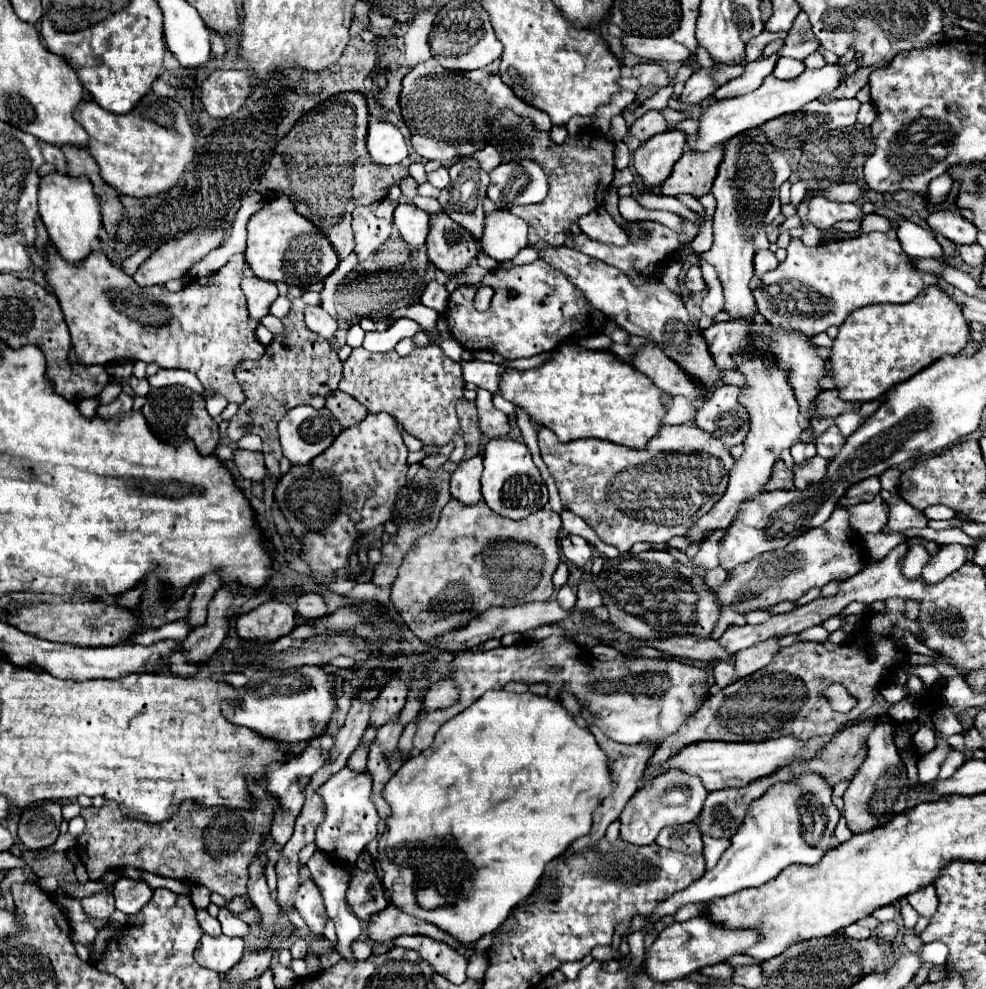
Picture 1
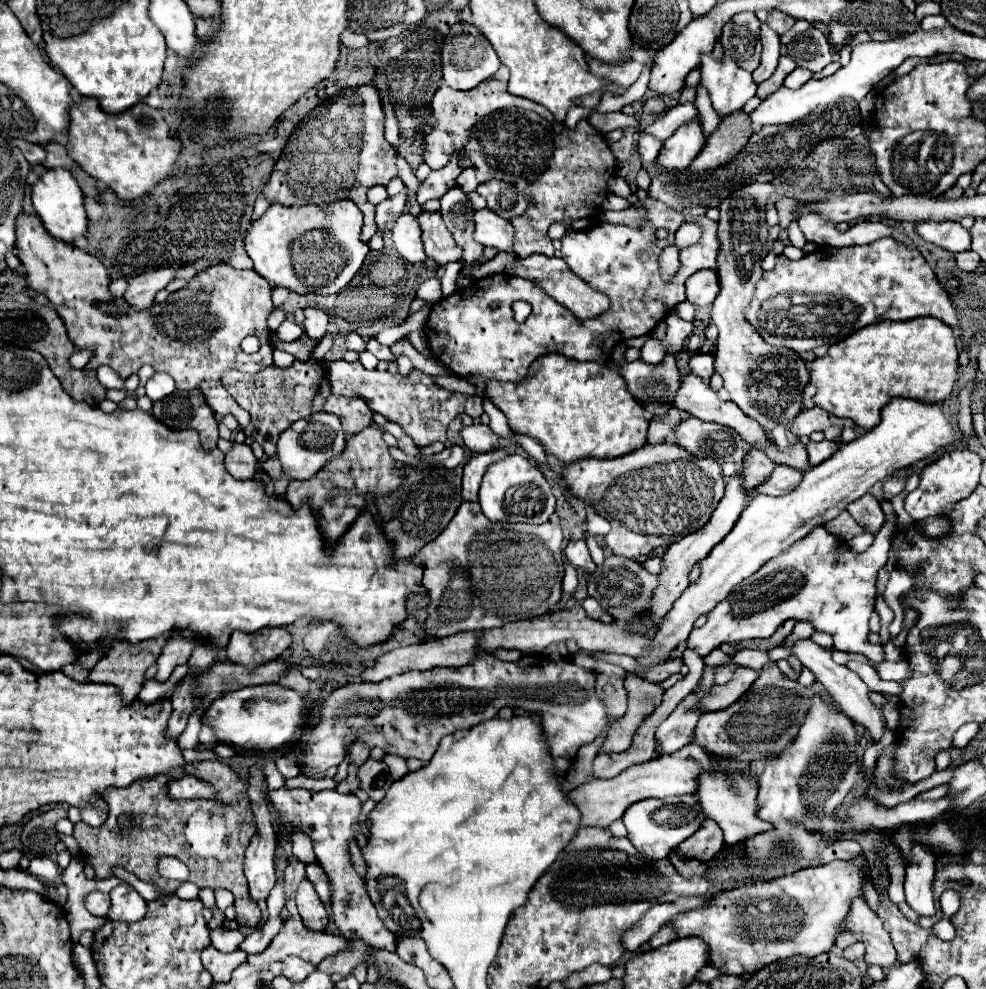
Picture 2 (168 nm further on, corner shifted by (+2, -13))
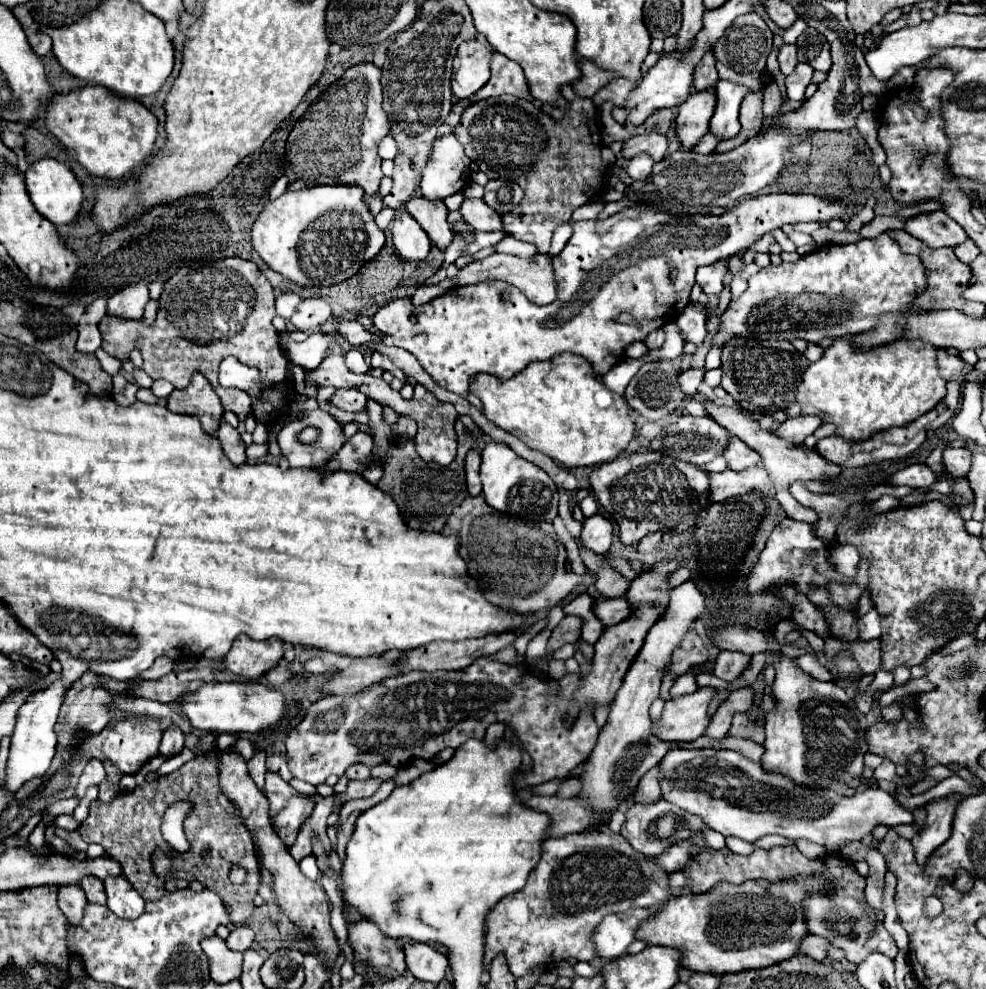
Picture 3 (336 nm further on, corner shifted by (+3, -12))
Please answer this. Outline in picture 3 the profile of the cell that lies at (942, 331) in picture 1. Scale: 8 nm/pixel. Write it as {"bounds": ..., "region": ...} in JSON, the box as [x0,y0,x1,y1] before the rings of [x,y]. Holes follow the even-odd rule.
{"bounds":[796,339,946,441],"region":[[[836,339],[822,355],[820,361],[810,363],[802,383],[796,391],[796,401],[802,407],[802,415],[818,415],[822,423],[832,423],[836,427],[834,435],[842,439],[862,441],[870,439],[874,431],[884,431],[890,427],[904,427],[912,423],[934,405],[938,405],[946,395],[946,381],[938,375],[936,365],[936,347],[922,345],[882,345],[872,351],[856,351],[848,345],[846,339]]]}

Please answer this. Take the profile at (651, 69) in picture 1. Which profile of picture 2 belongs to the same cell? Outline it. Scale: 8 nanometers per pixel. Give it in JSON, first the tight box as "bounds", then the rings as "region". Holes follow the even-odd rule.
{"bounds":[643,96,667,114],"region":[[[653,96],[653,98],[649,98],[645,104],[643,104],[643,112],[645,114],[659,114],[659,112],[663,112],[667,106],[665,106],[665,102],[663,102],[663,98],[661,96]]]}

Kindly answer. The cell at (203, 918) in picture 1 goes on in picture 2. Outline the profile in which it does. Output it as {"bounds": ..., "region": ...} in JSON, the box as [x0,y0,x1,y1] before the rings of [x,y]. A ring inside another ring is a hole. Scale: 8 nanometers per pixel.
{"bounds":[209,928,243,952],"region":[[[213,928],[209,930],[209,938],[211,938],[211,946],[215,946],[219,952],[233,952],[239,948],[239,942],[243,940],[243,932]]]}

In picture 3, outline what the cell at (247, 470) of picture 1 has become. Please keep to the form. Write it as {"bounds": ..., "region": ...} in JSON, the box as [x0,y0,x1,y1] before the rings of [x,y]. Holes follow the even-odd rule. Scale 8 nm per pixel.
{"bounds":[216,421,246,465],"region":[[[222,421],[220,427],[218,427],[216,437],[218,437],[220,443],[222,443],[224,455],[226,455],[234,465],[246,463],[246,453],[244,453],[246,445],[244,445],[244,441],[240,439],[238,429],[234,429],[234,427],[230,427],[226,421]]]}

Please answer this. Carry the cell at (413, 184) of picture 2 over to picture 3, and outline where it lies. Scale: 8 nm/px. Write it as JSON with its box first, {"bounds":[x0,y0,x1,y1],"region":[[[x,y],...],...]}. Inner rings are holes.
{"bounds":[378,135,396,159],"region":[[[390,135],[386,139],[382,139],[382,143],[378,147],[378,155],[382,159],[394,159],[396,157],[396,141]]]}

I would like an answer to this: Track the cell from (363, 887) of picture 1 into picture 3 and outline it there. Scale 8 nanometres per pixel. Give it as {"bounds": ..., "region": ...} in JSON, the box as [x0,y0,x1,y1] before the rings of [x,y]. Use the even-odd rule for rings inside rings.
{"bounds":[336,811,358,859],"region":[[[354,811],[354,813],[350,813],[350,817],[346,819],[346,821],[342,821],[340,823],[340,829],[338,829],[338,849],[336,849],[336,853],[338,853],[338,857],[340,859],[346,859],[346,843],[348,843],[348,839],[352,837],[352,833],[354,833],[354,823],[356,823],[356,819],[358,819],[358,811]]]}

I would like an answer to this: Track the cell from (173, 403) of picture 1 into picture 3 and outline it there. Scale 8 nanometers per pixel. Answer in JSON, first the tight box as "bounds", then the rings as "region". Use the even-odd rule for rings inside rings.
{"bounds":[168,373,222,435],"region":[[[194,373],[186,389],[172,391],[168,399],[168,409],[172,413],[196,415],[202,423],[202,429],[210,435],[216,433],[222,419],[222,403],[214,393],[210,381],[202,373]]]}

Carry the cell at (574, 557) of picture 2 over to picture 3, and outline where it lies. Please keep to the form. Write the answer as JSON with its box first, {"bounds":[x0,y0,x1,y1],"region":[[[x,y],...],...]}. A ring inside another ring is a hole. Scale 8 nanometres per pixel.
{"bounds":[580,515,614,555],"region":[[[594,515],[584,519],[580,539],[588,549],[604,555],[612,545],[612,535],[614,535],[614,525],[604,515]]]}

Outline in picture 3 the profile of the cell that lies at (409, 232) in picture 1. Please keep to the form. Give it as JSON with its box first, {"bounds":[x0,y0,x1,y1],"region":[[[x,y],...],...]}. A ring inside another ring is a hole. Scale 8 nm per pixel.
{"bounds":[392,209,430,261],"region":[[[404,209],[398,211],[392,221],[392,237],[398,253],[404,259],[420,261],[426,259],[426,255],[430,253],[430,239],[426,231]]]}

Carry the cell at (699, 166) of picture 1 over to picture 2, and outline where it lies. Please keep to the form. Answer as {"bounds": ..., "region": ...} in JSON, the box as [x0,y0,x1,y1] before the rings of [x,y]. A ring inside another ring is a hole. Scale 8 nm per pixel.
{"bounds":[691,112,749,172],"region":[[[735,112],[731,116],[721,118],[717,130],[707,136],[707,142],[699,156],[691,162],[691,172],[707,172],[709,168],[719,168],[719,164],[727,164],[735,154],[739,154],[749,138],[747,114]]]}

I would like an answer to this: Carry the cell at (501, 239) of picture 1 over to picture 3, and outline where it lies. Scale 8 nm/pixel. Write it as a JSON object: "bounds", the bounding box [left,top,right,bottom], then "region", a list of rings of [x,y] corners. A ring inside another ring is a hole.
{"bounds":[460,199,502,231],"region":[[[464,199],[460,205],[462,219],[470,223],[476,231],[496,231],[502,229],[502,217],[492,211],[484,199]]]}

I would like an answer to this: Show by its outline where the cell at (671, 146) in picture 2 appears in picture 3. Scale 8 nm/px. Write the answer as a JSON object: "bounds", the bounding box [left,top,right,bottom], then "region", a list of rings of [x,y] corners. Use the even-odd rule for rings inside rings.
{"bounds":[676,89,714,149],"region":[[[714,89],[692,93],[680,107],[676,117],[676,135],[684,149],[692,149],[702,135],[708,133],[710,115],[714,113]]]}

